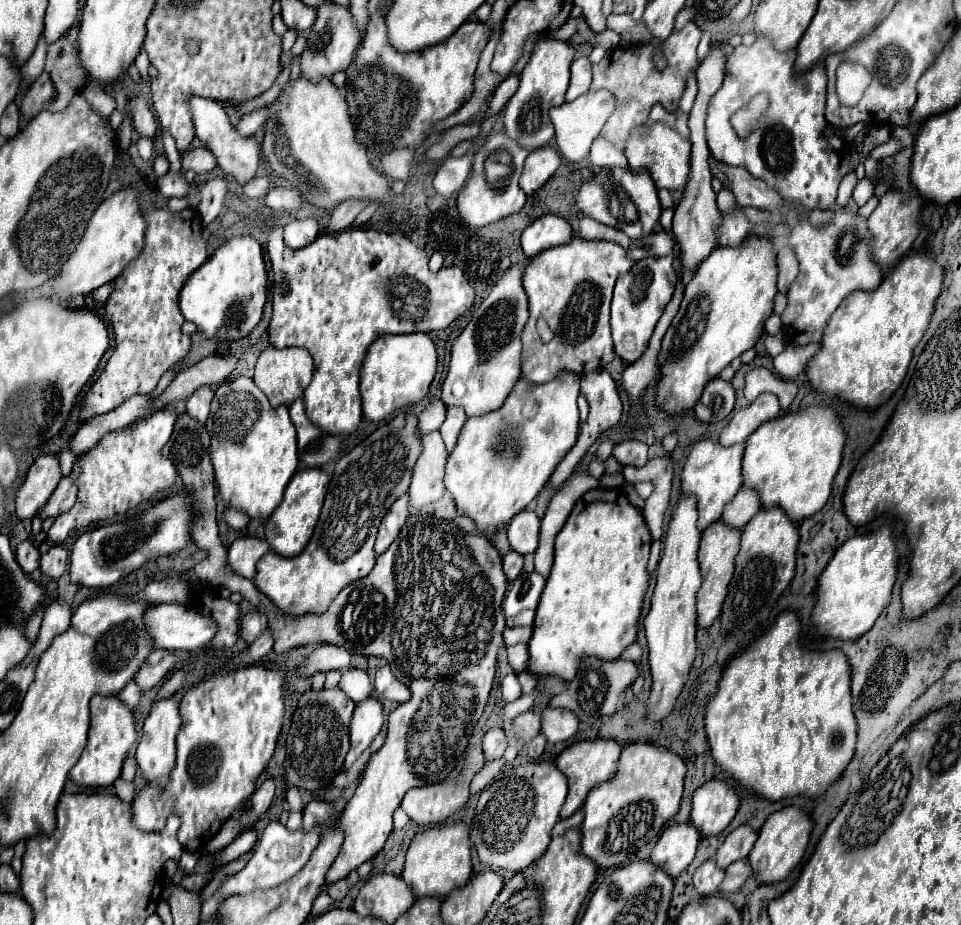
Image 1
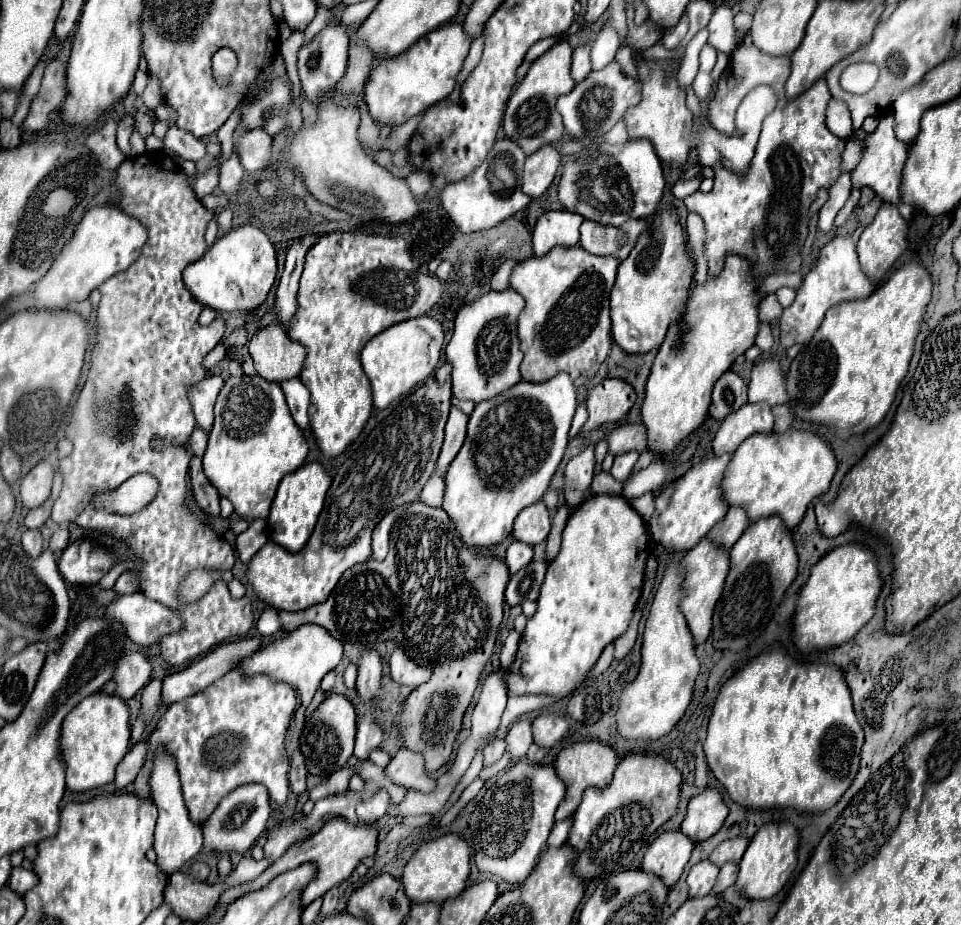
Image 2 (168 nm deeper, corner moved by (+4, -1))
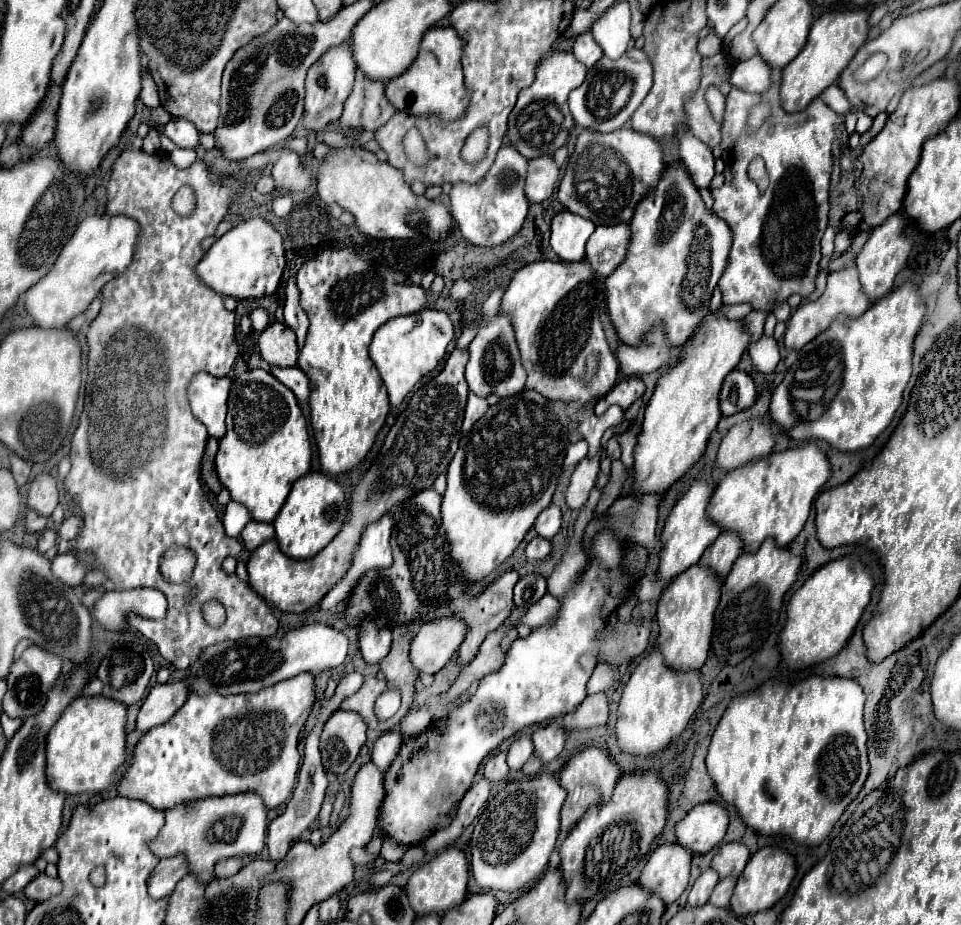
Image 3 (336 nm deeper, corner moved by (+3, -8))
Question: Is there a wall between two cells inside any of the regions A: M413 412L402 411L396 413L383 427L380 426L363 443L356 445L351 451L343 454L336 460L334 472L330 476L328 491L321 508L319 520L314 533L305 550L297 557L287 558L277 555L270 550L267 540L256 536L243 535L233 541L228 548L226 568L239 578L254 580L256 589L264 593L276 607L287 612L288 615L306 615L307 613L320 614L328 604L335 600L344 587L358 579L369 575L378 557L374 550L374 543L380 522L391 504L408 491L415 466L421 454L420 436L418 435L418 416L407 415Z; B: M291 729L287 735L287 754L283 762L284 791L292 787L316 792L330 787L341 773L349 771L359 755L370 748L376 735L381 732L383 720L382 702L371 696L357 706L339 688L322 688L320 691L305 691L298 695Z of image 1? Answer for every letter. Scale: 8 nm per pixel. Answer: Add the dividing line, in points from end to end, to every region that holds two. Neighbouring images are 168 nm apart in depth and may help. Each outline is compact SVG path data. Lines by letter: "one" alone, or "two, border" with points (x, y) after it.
A: two, border (270, 550), (256, 563), (254, 580)
B: two, border (356, 706), (349, 722), (349, 748), (343, 759), (342, 770)

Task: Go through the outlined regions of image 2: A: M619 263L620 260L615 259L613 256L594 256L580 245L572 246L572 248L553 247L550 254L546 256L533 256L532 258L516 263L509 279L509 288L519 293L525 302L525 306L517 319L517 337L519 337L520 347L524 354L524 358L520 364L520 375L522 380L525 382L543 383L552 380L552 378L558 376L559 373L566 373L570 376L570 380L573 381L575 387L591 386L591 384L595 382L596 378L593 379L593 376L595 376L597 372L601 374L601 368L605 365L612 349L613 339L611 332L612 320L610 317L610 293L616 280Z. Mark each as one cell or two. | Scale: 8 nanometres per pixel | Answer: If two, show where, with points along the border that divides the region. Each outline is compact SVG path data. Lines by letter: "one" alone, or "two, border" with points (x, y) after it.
A: one

